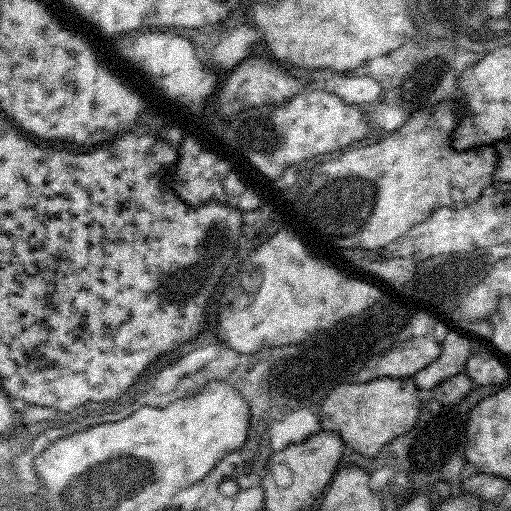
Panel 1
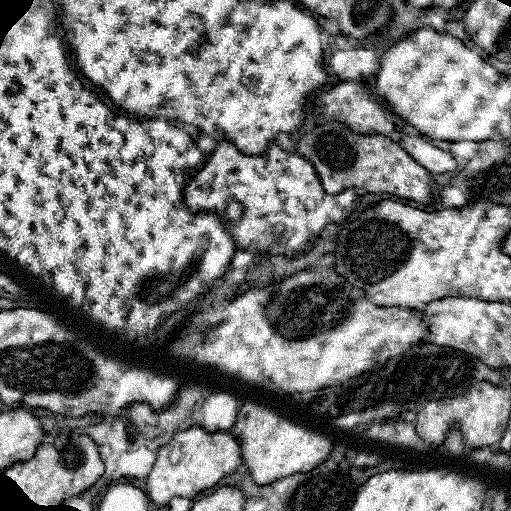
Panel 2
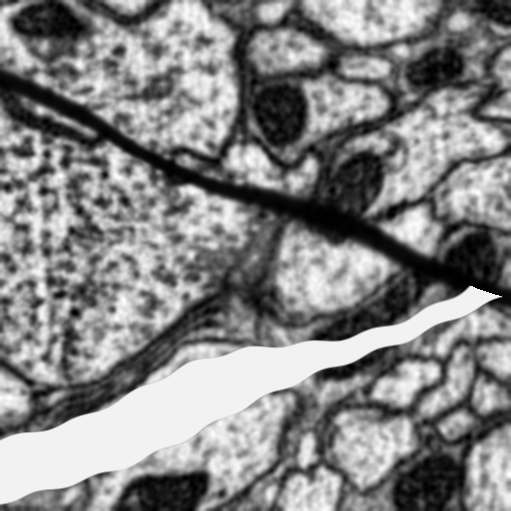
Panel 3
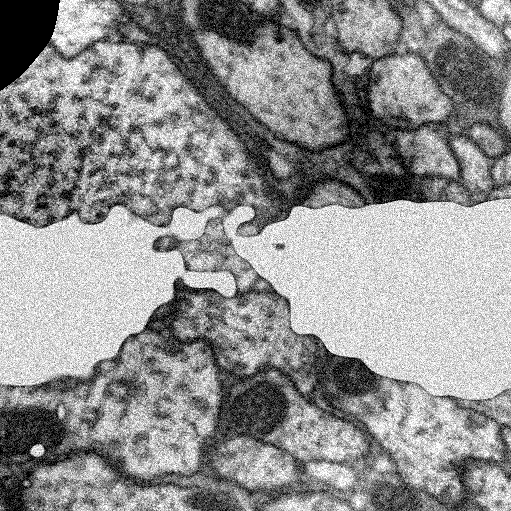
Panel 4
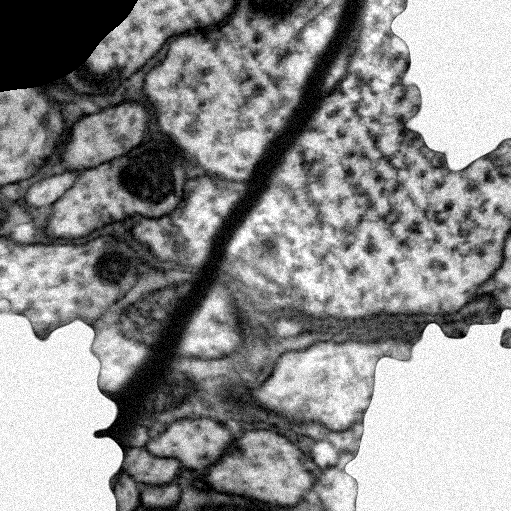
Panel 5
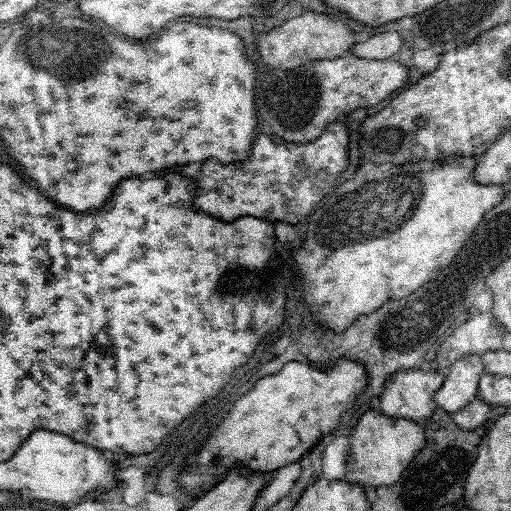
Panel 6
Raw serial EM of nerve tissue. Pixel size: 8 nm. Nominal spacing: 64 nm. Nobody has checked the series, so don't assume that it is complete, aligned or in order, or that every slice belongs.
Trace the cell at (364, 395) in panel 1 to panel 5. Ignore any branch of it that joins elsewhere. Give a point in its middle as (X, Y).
(268, 468)

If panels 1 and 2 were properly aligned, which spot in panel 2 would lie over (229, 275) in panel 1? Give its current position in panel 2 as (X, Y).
(190, 304)

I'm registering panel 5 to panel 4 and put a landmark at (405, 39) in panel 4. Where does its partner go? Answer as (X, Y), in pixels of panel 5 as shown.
(313, 503)

